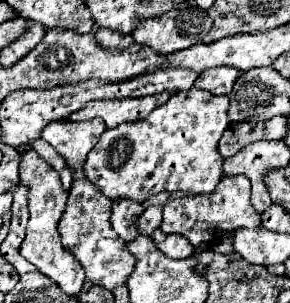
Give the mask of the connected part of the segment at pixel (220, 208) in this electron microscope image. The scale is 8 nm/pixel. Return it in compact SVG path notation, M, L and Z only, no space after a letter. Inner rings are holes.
M237 174L237 176L223 176L217 188L213 190L213 194L169 198L163 204L161 230L167 234L173 234L173 232L183 234L195 246L201 242L219 240L223 234L237 230L237 228L257 228L261 216L253 210L249 194L251 194L249 178L243 174Z

